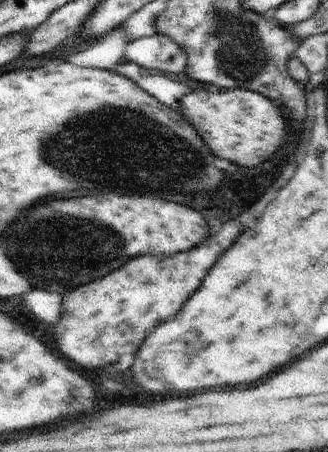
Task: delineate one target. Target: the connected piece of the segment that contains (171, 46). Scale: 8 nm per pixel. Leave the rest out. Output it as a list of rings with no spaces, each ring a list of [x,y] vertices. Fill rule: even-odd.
[[[162,34],[135,39],[126,45],[124,55],[128,61],[162,73],[186,73],[188,67],[186,49]]]

